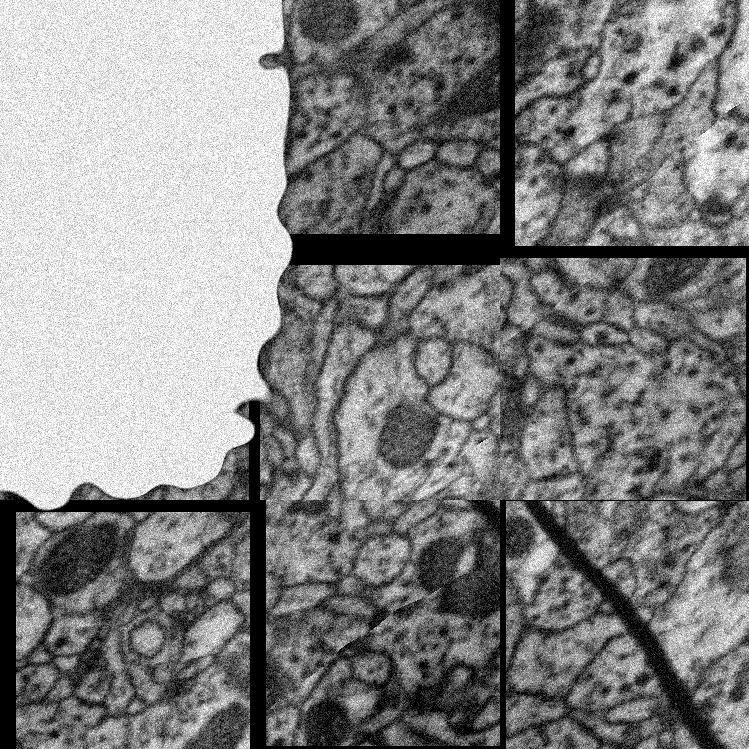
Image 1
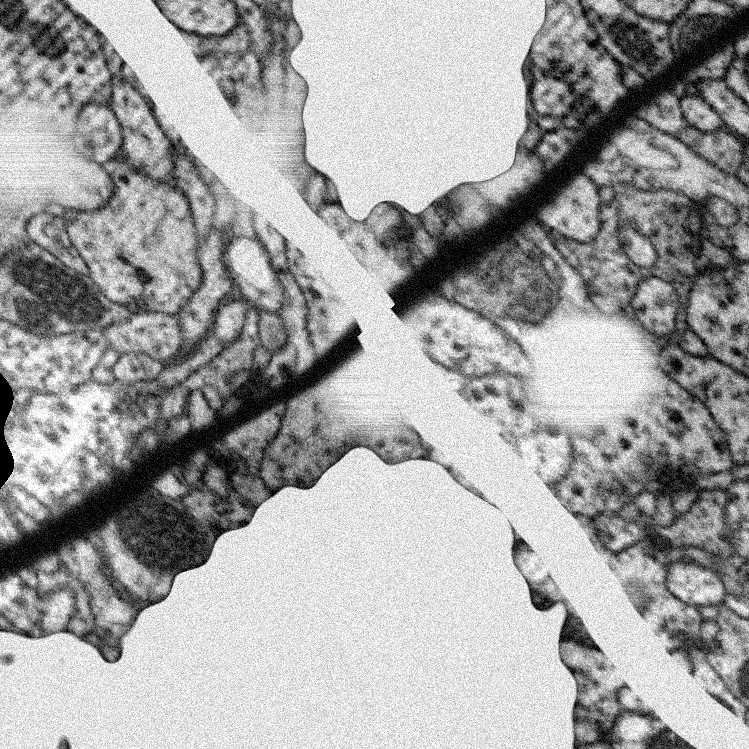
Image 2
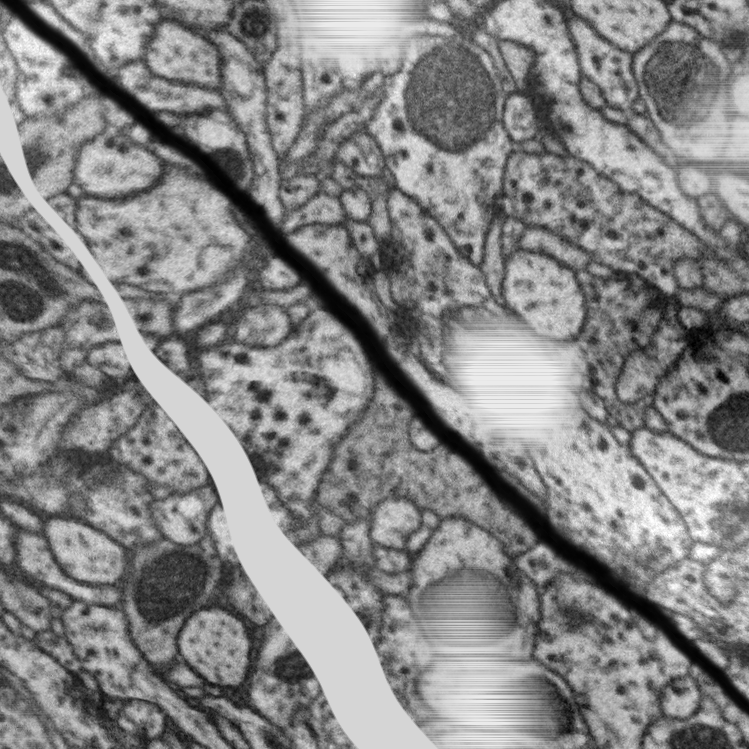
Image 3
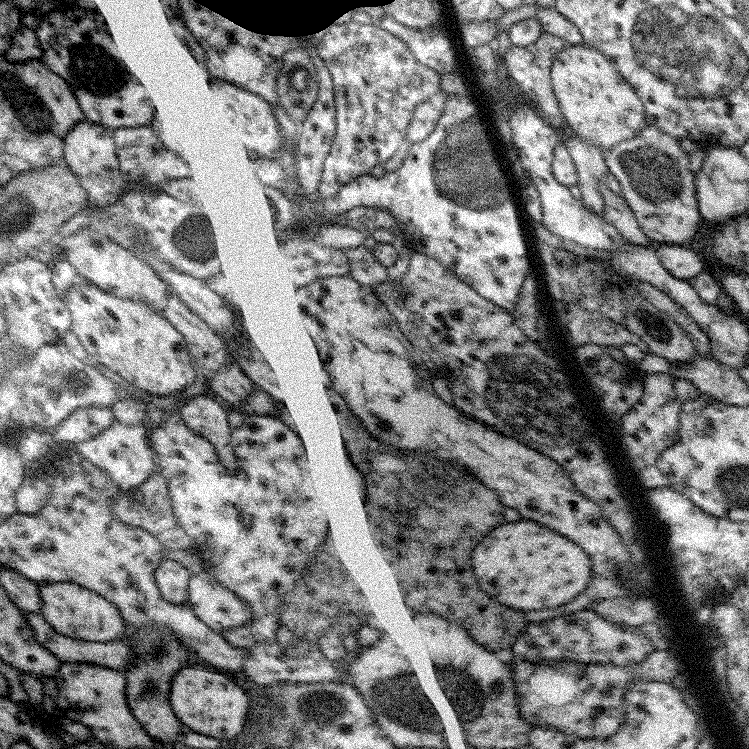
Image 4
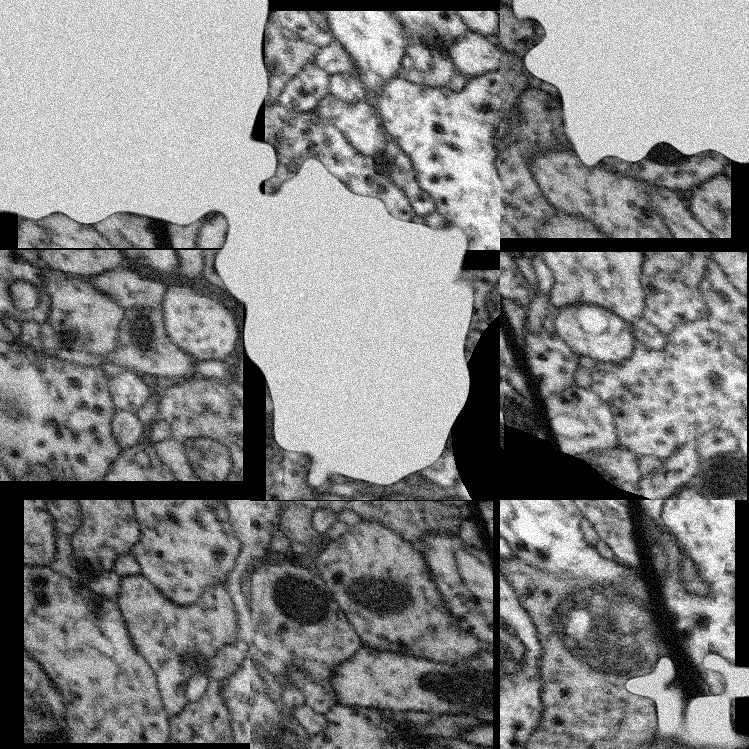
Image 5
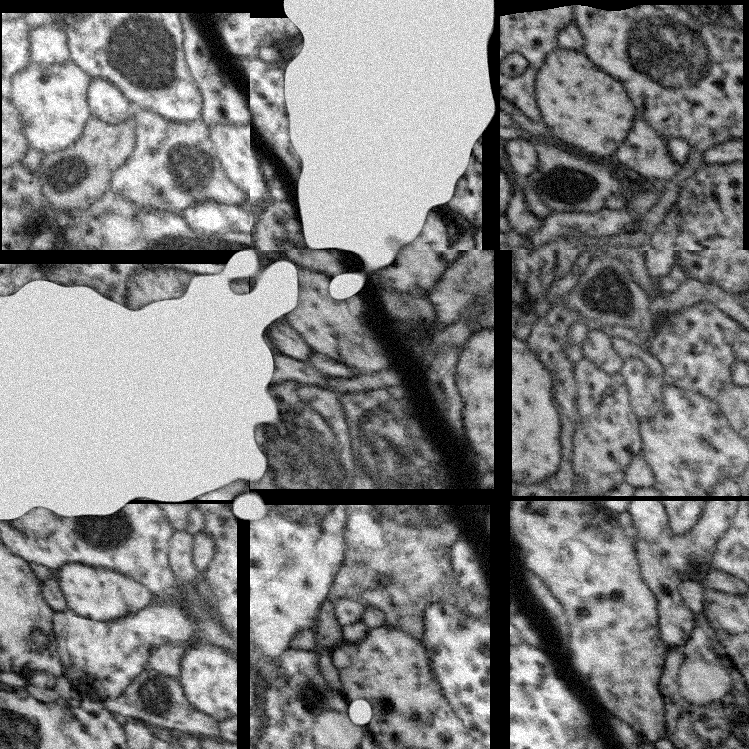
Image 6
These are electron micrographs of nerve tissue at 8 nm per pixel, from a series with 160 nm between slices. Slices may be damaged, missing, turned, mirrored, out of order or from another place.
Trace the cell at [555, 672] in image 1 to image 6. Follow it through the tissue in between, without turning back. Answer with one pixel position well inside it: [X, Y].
[663, 557]

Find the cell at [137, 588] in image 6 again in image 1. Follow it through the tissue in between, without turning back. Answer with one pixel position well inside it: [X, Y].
[160, 547]

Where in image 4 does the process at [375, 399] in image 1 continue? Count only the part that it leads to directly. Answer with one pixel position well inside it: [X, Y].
[138, 341]

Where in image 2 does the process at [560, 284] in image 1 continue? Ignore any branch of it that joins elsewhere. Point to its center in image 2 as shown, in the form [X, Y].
[228, 324]

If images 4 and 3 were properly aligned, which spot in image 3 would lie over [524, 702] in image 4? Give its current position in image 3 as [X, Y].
[538, 619]

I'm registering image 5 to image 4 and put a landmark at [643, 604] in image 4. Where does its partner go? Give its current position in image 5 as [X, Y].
[48, 728]

